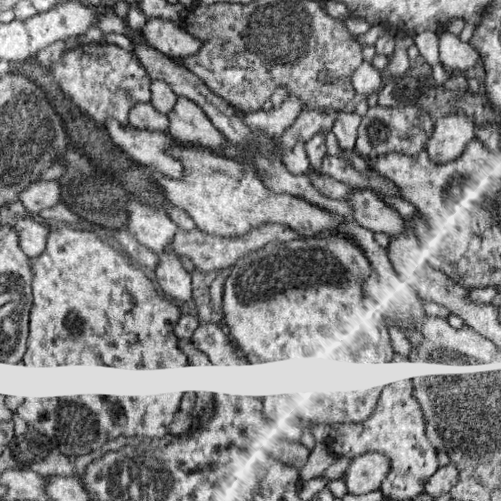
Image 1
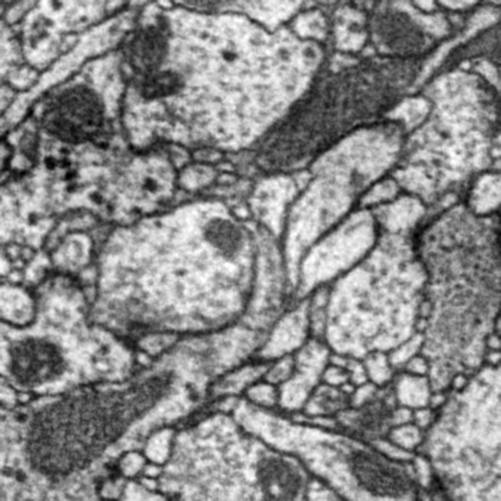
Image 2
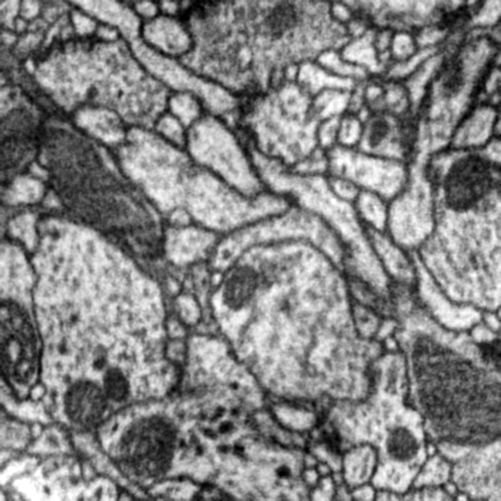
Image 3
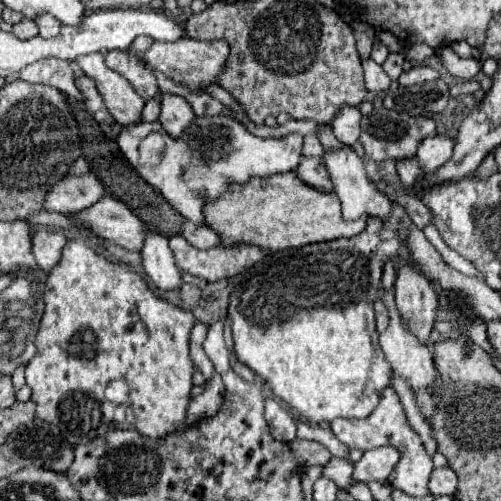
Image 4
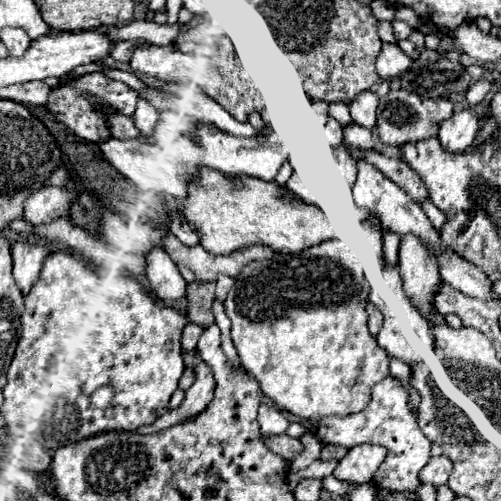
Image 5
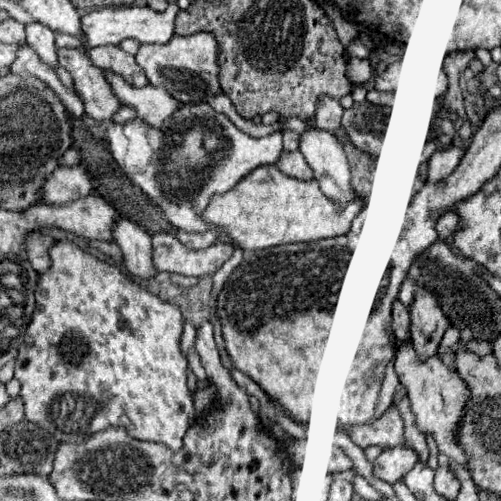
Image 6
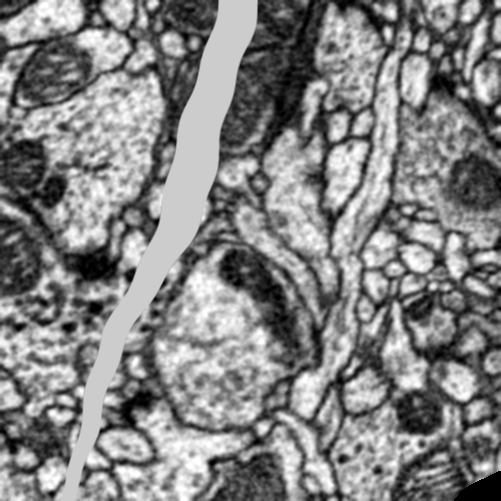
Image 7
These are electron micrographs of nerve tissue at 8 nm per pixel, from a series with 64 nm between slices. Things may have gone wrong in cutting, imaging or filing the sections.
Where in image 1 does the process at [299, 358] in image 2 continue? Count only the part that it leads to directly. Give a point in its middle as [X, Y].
[481, 245]

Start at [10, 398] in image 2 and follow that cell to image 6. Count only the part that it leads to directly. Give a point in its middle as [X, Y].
[447, 484]

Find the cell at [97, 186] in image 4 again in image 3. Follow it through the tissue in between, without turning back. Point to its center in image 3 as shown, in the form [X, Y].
[26, 189]

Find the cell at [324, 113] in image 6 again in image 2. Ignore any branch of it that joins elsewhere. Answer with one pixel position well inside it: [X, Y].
[332, 376]

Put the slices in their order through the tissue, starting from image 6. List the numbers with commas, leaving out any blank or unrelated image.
6, 4, 5, 1, 7, 3, 2

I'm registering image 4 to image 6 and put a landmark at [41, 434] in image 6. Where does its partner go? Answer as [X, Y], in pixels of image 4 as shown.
[54, 437]

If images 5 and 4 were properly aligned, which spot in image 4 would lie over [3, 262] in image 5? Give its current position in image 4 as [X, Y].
[16, 243]

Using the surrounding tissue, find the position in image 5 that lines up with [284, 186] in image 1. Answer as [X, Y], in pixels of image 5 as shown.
[275, 196]

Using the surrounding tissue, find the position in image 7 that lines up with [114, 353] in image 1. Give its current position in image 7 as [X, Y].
[77, 176]

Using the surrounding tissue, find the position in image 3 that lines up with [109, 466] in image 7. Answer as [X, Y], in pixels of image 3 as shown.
[376, 487]

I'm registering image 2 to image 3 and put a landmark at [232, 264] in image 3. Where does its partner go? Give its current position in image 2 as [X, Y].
[245, 232]

